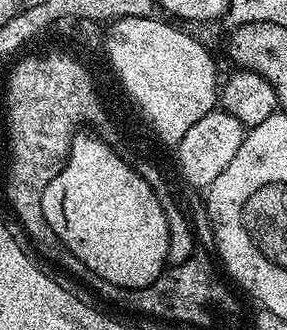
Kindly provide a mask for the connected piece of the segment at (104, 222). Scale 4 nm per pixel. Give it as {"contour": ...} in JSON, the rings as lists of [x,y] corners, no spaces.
{"contour":[[[78,133],[73,137],[69,150],[69,160],[65,167],[43,189],[43,217],[51,225],[53,235],[87,265],[92,273],[126,291],[138,291],[140,287],[151,285],[167,266],[169,257],[169,230],[167,217],[159,197],[155,197],[153,187],[137,172],[136,166],[128,163],[112,146],[96,134]]]}

